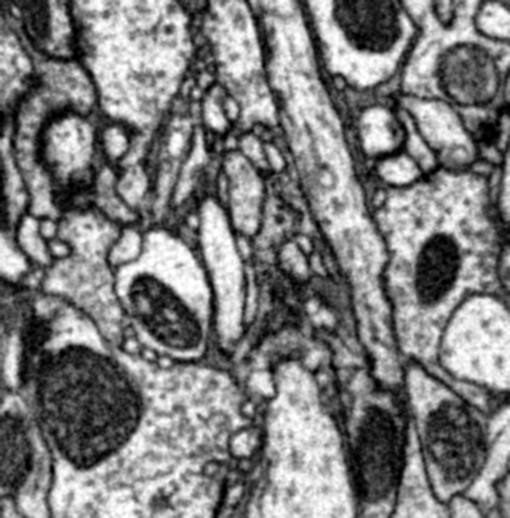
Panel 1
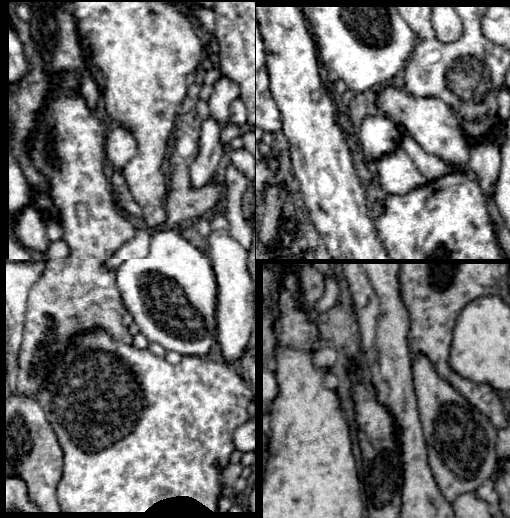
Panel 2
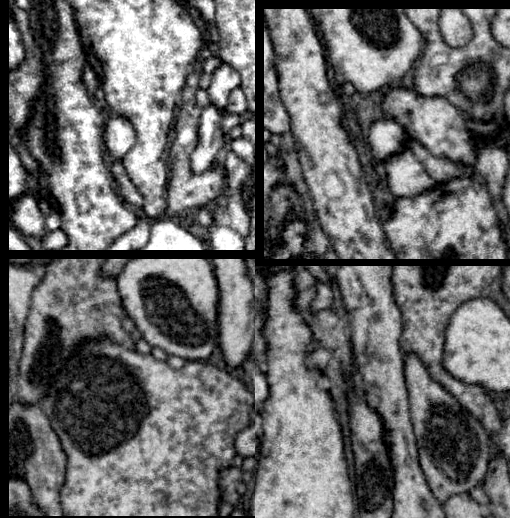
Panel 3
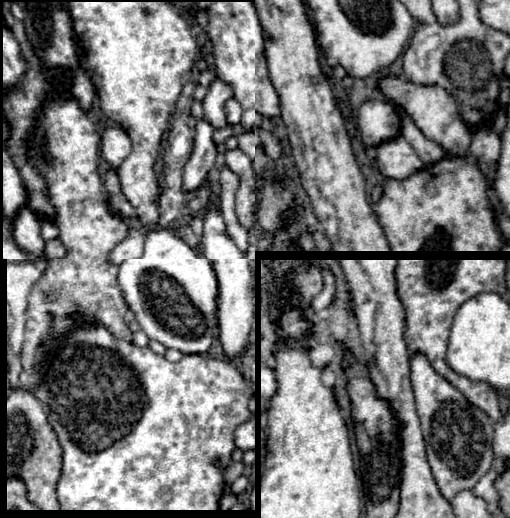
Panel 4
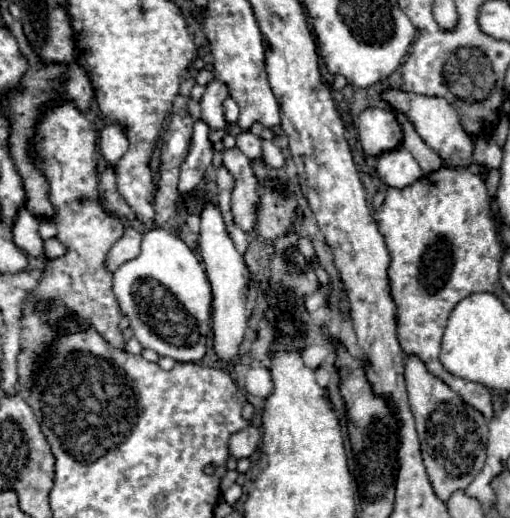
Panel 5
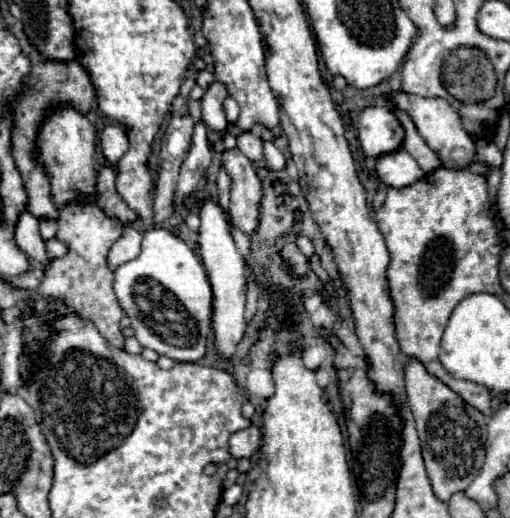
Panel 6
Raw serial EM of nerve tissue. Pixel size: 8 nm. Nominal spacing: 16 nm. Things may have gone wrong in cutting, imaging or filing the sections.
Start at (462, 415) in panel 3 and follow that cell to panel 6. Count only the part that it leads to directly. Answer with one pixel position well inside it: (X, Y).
(453, 435)

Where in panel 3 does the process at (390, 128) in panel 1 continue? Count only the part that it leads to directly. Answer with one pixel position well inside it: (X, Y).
(387, 138)

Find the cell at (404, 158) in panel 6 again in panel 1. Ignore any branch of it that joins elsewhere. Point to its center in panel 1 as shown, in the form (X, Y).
(400, 169)

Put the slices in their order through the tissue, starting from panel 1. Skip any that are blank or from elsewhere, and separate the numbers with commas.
1, 6, 5, 4, 2, 3

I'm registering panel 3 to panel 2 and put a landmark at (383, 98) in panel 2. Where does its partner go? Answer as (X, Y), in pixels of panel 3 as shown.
(392, 101)

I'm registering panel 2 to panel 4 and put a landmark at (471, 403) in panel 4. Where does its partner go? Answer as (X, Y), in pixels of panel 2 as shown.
(473, 406)

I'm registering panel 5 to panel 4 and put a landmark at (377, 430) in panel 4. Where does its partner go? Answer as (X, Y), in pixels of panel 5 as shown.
(371, 429)

